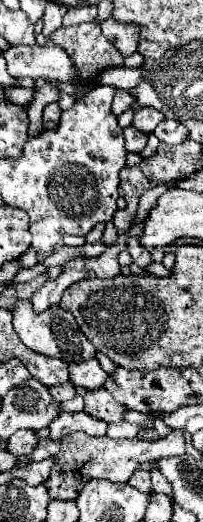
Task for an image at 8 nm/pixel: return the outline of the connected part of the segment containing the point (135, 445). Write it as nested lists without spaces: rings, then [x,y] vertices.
[[[174,430],[170,436],[160,438],[156,442],[146,440],[110,440],[108,436],[88,436],[84,432],[76,432],[66,436],[60,442],[52,442],[50,438],[40,438],[34,452],[28,456],[18,456],[16,466],[24,468],[24,464],[40,462],[46,458],[56,460],[56,468],[52,468],[44,486],[48,486],[48,494],[52,500],[76,500],[80,496],[84,484],[88,480],[110,480],[110,482],[128,482],[132,472],[150,460],[170,458],[184,454],[184,436],[180,430]]]

